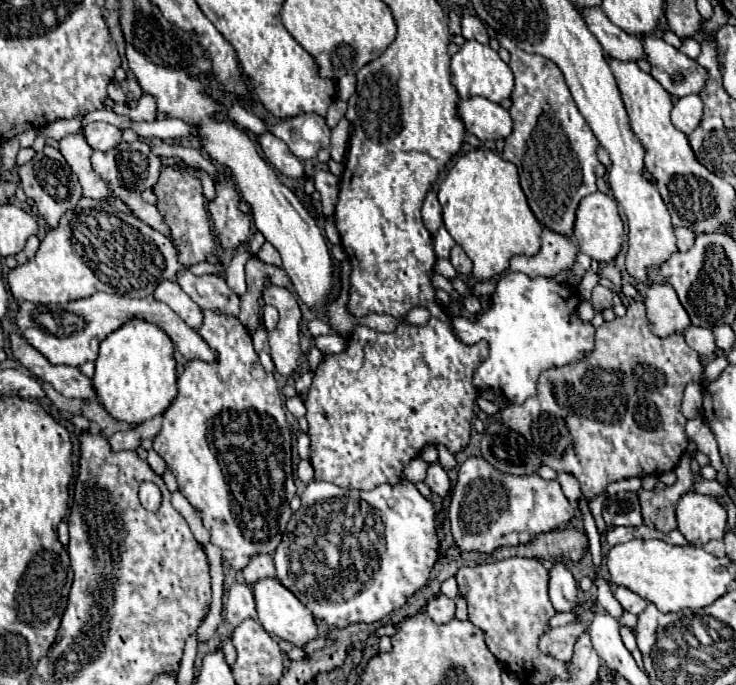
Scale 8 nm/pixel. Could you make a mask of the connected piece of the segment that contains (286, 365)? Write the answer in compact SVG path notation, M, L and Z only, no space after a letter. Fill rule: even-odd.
M270 285L266 287L262 299L264 303L274 305L280 313L280 321L276 329L268 333L268 349L276 371L288 377L296 369L298 357L300 357L298 331L300 331L302 313L294 295L286 287Z

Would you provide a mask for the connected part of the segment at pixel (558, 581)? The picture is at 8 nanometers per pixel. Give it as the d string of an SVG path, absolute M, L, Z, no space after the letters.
M554 563L548 571L548 589L550 589L550 601L556 607L556 611L570 611L578 603L578 585L574 575L564 563Z

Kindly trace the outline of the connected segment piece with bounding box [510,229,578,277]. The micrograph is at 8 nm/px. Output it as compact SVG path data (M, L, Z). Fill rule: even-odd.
M544 229L540 251L536 255L514 255L510 259L510 271L520 271L528 277L556 277L574 265L576 251L570 239Z

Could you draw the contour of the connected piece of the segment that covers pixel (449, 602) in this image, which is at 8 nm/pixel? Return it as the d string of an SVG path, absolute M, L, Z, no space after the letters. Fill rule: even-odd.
M436 595L436 597L428 603L428 607L426 607L428 615L430 615L436 623L448 623L450 619L454 619L454 609L456 609L454 599L450 599L450 597L446 597L446 595Z

